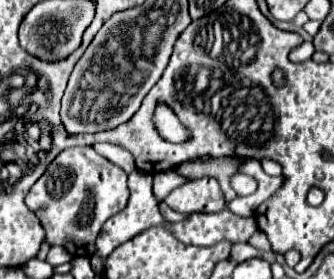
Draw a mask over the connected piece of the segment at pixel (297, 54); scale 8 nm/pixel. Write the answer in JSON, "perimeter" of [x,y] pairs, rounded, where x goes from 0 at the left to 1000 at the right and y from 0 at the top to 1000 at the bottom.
{"perimeter":[[[913,147],[913,154],[901,154],[889,176],[877,176],[871,183],[871,197],[865,197],[865,219],[877,219],[877,226],[901,226],[901,219],[919,219],[919,211],[931,211],[931,197],[943,190],[943,168],[937,168],[937,154],[925,154],[925,147]]]}

